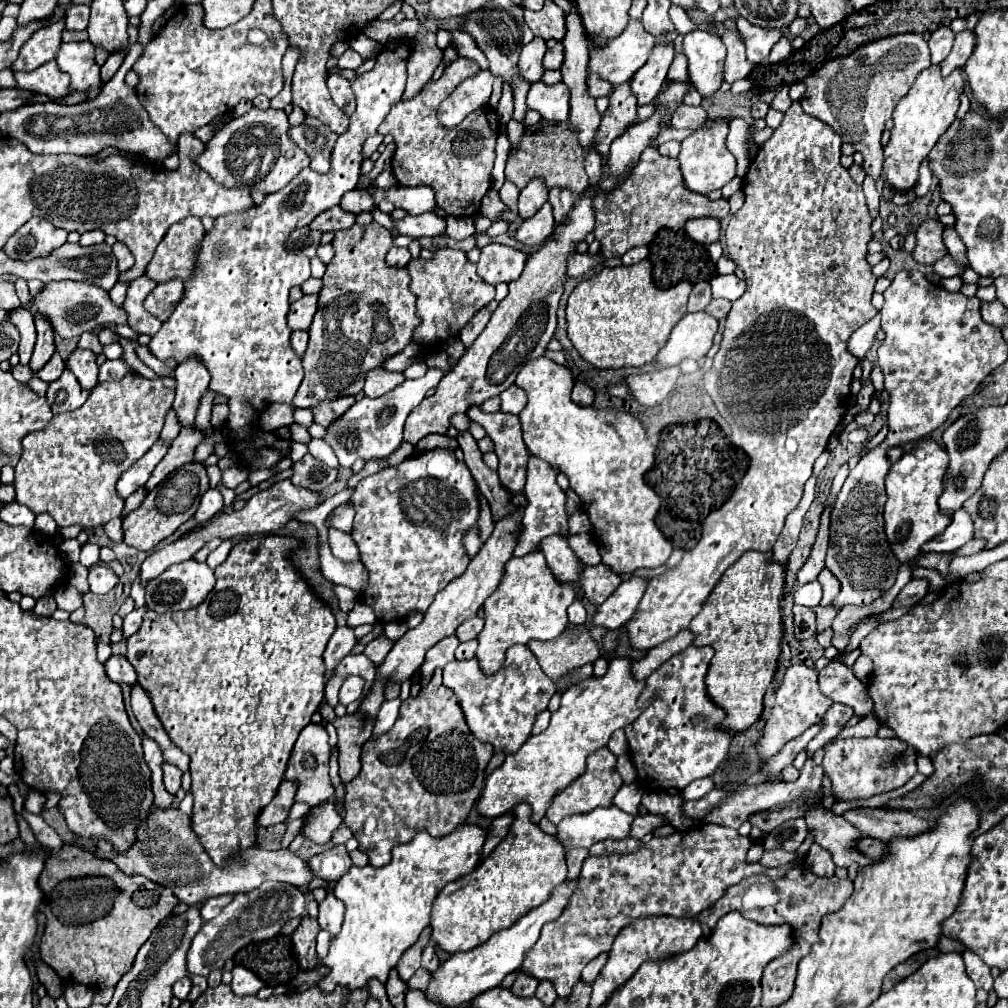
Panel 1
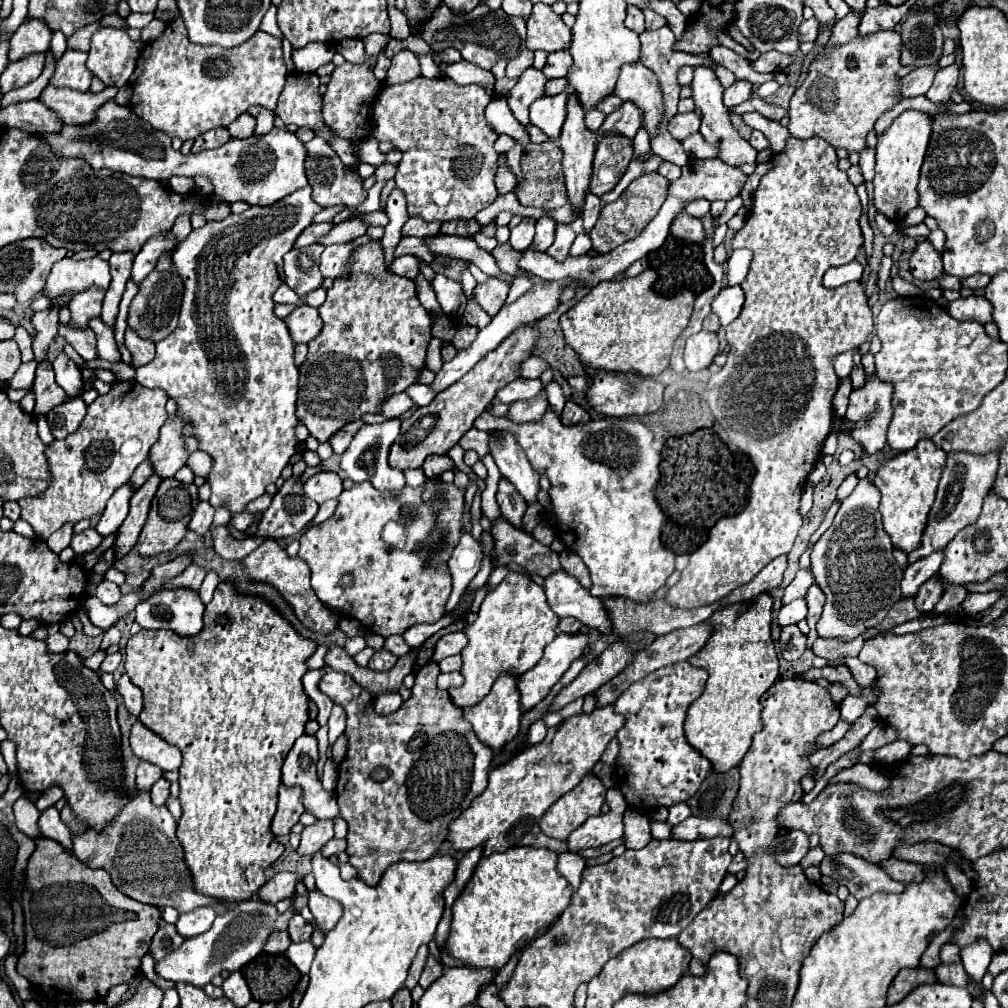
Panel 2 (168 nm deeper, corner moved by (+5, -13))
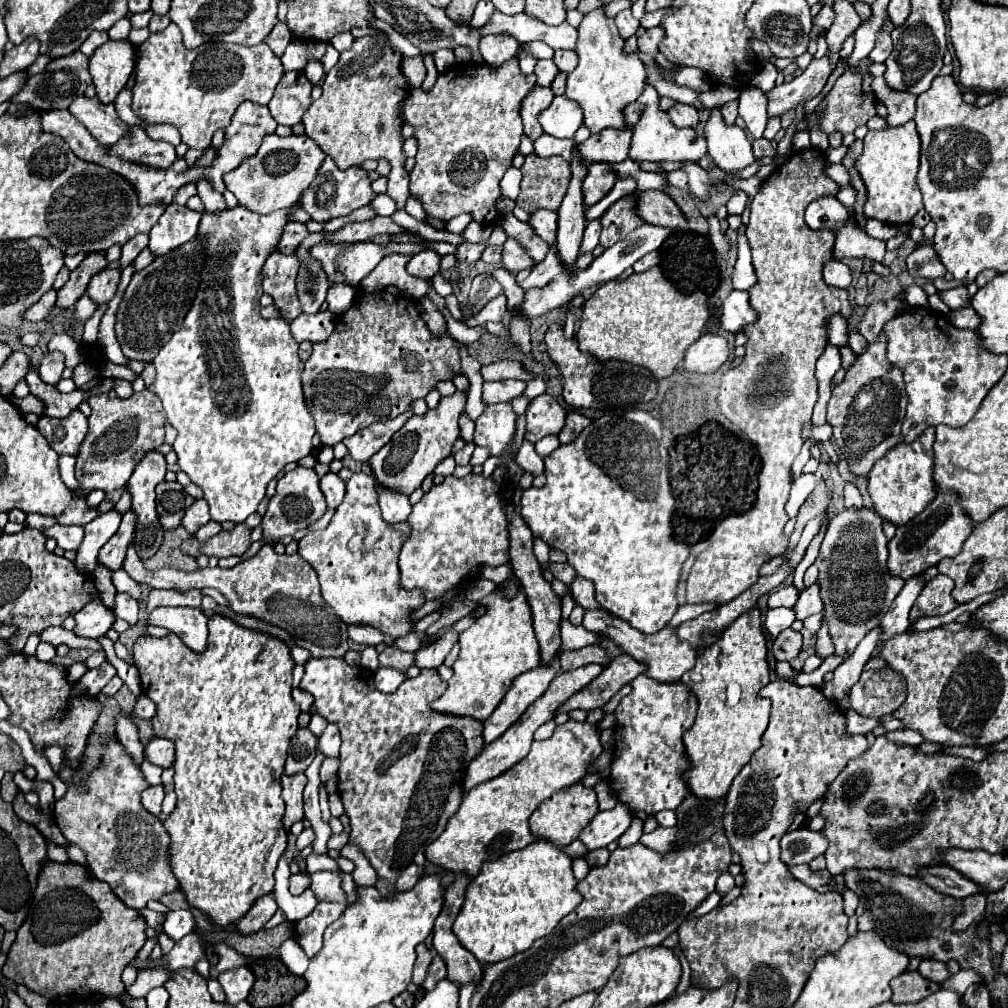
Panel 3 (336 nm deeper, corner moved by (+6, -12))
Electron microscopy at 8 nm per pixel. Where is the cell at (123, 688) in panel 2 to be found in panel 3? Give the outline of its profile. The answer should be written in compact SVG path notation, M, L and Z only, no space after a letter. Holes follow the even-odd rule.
M140 694L138 700L136 700L136 706L134 706L134 714L138 718L144 718L144 720L152 720L154 714L156 714L156 704L146 698L146 694Z

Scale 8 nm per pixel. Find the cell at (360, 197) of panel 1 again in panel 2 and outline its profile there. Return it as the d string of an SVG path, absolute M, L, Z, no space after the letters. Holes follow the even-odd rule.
M373 211L373 213L361 215L359 221L367 223L367 225L379 225L379 227L385 227L385 225L387 225L387 215L385 215L385 211Z

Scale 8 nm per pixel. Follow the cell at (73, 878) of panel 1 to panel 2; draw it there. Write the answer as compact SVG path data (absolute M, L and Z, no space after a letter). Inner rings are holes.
M35 837L35 851L29 857L27 881L23 889L25 913L25 953L17 961L17 971L49 997L51 1003L93 1001L93 993L103 999L107 991L121 983L131 983L141 969L141 959L149 951L151 937L159 929L161 909L139 903L111 883L107 871L89 869L61 843L45 837Z

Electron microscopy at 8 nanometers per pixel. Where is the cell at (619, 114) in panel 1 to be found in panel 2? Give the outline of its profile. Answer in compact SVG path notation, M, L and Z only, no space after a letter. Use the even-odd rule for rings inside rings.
M615 133L603 135L595 151L591 193L599 197L609 193L627 171L631 157L633 157L633 139L627 139L625 135L615 135Z

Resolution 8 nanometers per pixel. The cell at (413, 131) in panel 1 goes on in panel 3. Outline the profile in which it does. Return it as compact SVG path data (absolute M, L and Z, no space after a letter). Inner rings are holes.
M510 58L508 62L504 62L502 66L498 68L490 68L488 64L456 64L452 66L448 72L440 74L434 88L430 92L424 92L420 88L414 88L406 100L402 102L402 118L406 124L412 124L414 126L414 136L418 140L418 154L416 154L416 166L414 170L410 172L410 194L414 198L418 198L426 210L428 216L432 218L438 218L438 220L450 220L458 214L470 214L472 220L480 222L480 224L496 224L498 218L500 218L500 212L496 208L496 202L500 198L500 180L504 176L504 172L512 166L512 158L518 154L518 148L520 148L520 138L522 138L522 120L520 120L520 106L522 106L522 100L526 98L526 94L536 86L536 76L534 74L522 74L520 72L520 66L518 66L518 58Z

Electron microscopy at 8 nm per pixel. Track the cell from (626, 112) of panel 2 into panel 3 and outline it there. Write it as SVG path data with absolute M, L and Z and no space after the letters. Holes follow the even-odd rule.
M602 130L602 134L592 134L586 142L578 144L582 164L622 162L630 150L630 138L632 130Z

